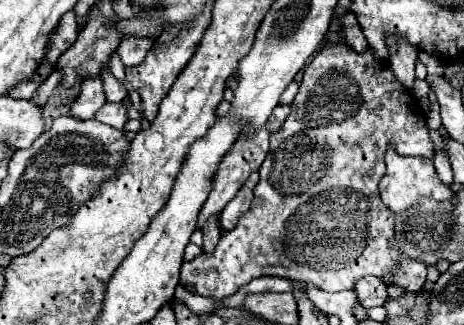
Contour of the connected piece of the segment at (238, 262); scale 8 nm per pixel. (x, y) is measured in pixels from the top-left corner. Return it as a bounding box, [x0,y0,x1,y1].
[180,44,440,304]

